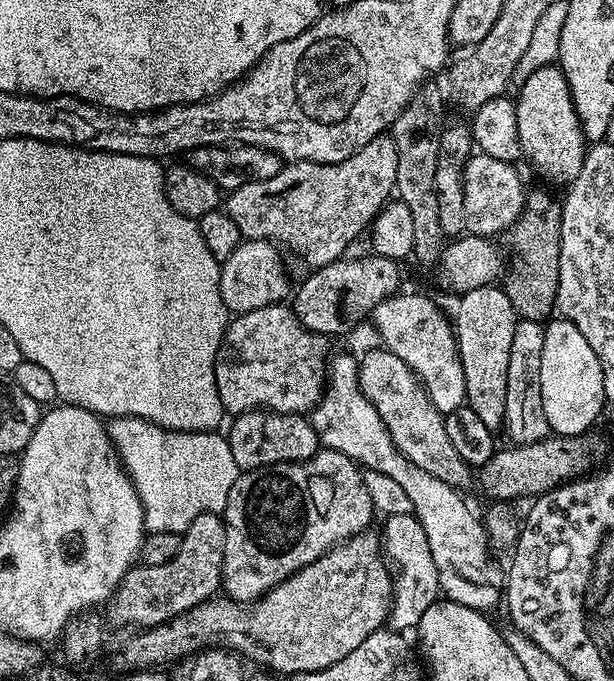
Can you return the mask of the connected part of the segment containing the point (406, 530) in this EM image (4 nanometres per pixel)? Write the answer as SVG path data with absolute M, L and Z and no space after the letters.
M414 514L392 515L385 519L384 524L382 550L395 570L392 586L393 606L389 612L388 624L393 631L406 632L408 628L419 627L422 615L439 601L436 568L433 566L424 527Z

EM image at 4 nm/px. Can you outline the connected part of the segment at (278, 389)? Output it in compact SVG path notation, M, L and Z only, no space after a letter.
M284 302L233 315L214 362L214 382L225 413L239 414L253 410L311 413L324 394L328 344L325 337L308 332L297 320L293 309Z

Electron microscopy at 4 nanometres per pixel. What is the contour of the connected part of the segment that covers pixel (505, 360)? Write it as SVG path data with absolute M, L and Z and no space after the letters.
M503 287L475 288L463 293L456 304L454 331L466 378L466 406L474 410L488 428L503 429L506 418L506 374L510 370L510 346L518 319Z

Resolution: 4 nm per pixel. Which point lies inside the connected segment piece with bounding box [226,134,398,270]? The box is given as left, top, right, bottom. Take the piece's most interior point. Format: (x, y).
(317, 210)

